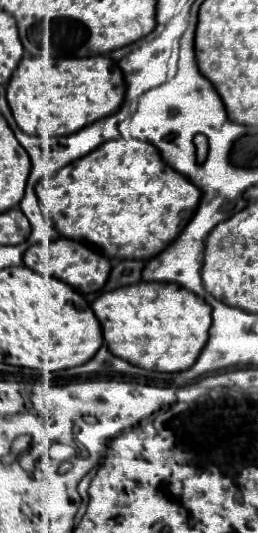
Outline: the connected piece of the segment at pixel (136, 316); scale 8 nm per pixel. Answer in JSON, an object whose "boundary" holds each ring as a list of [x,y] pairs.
{"boundary":[[[146,283],[120,287],[102,293],[92,311],[98,317],[108,349],[142,369],[176,373],[190,369],[208,341],[210,329],[210,305],[192,291],[176,283]]]}

